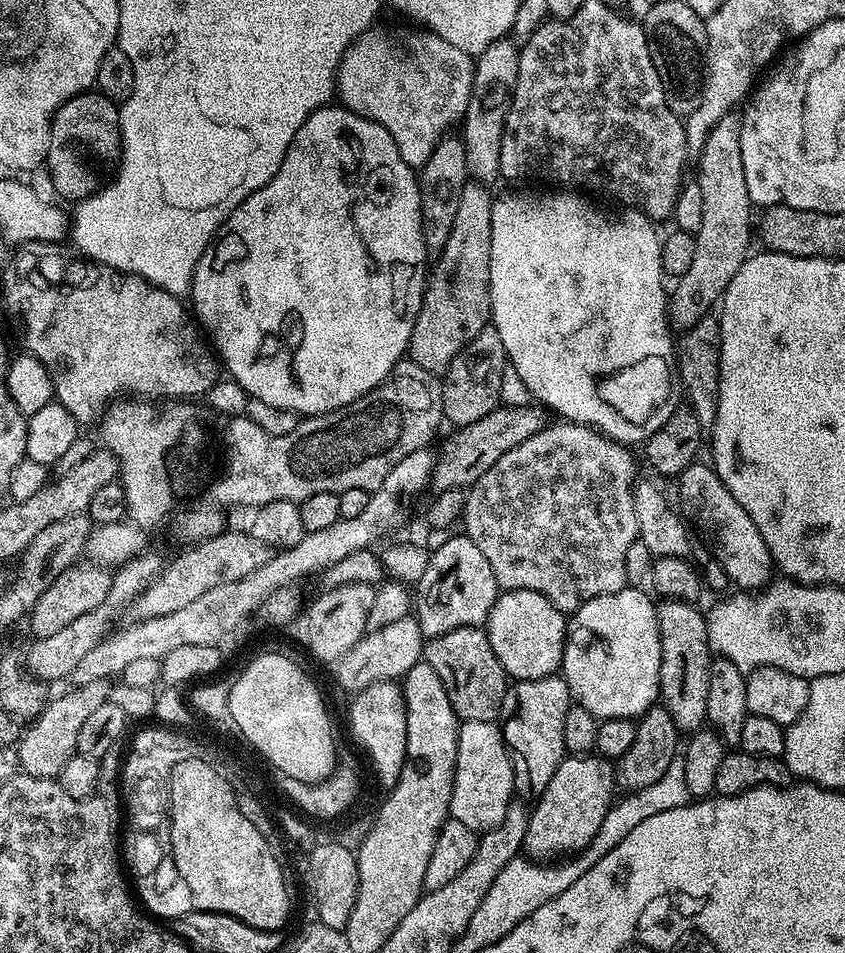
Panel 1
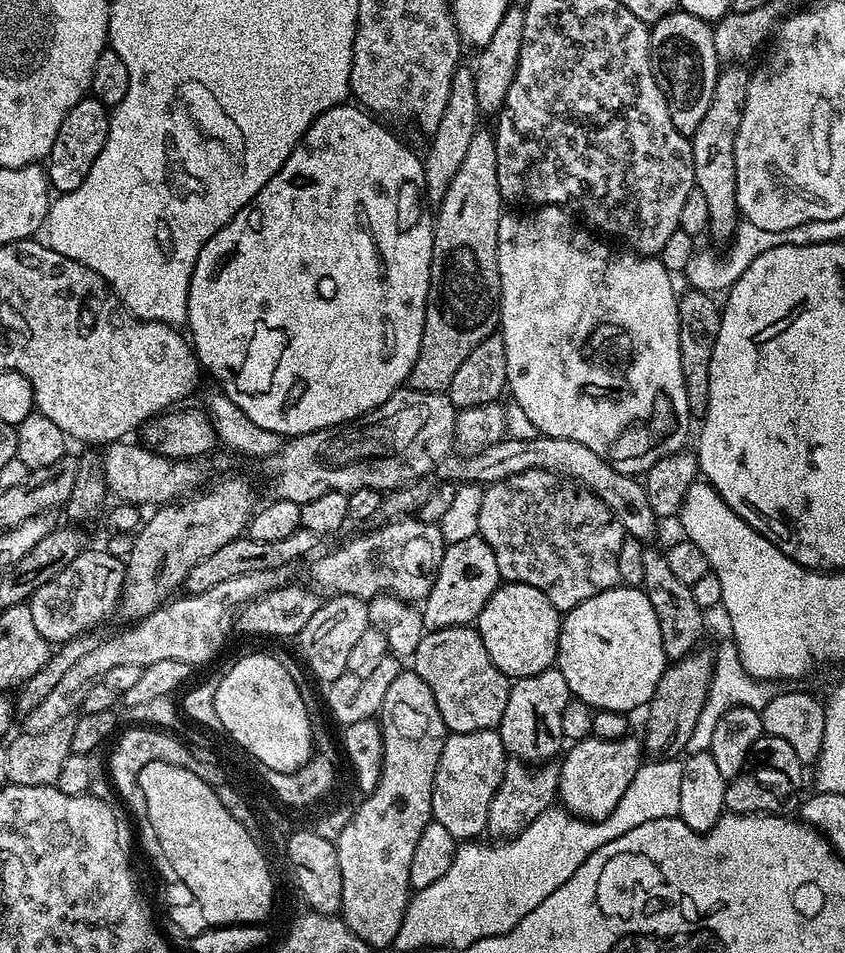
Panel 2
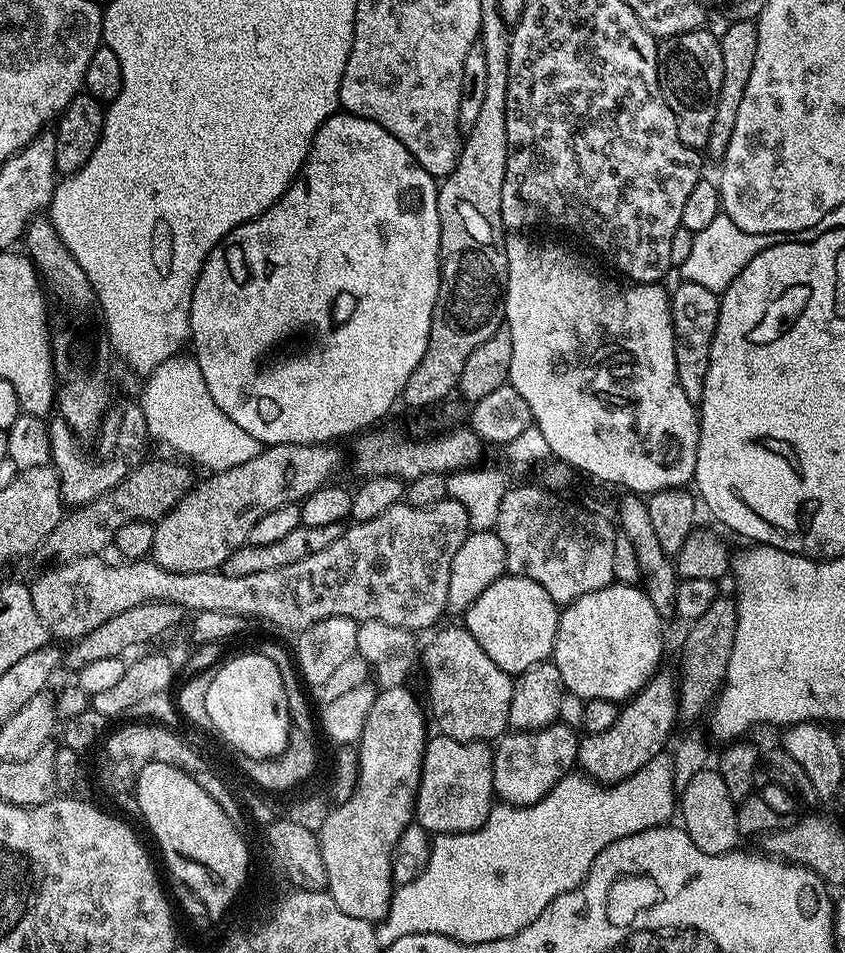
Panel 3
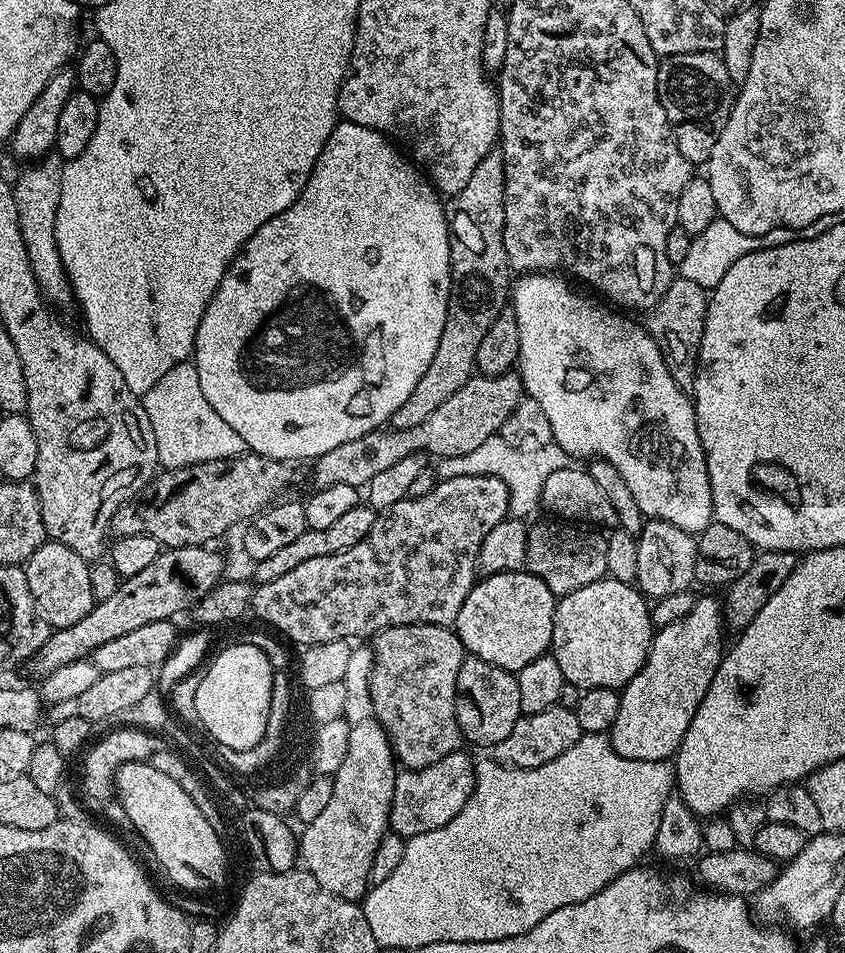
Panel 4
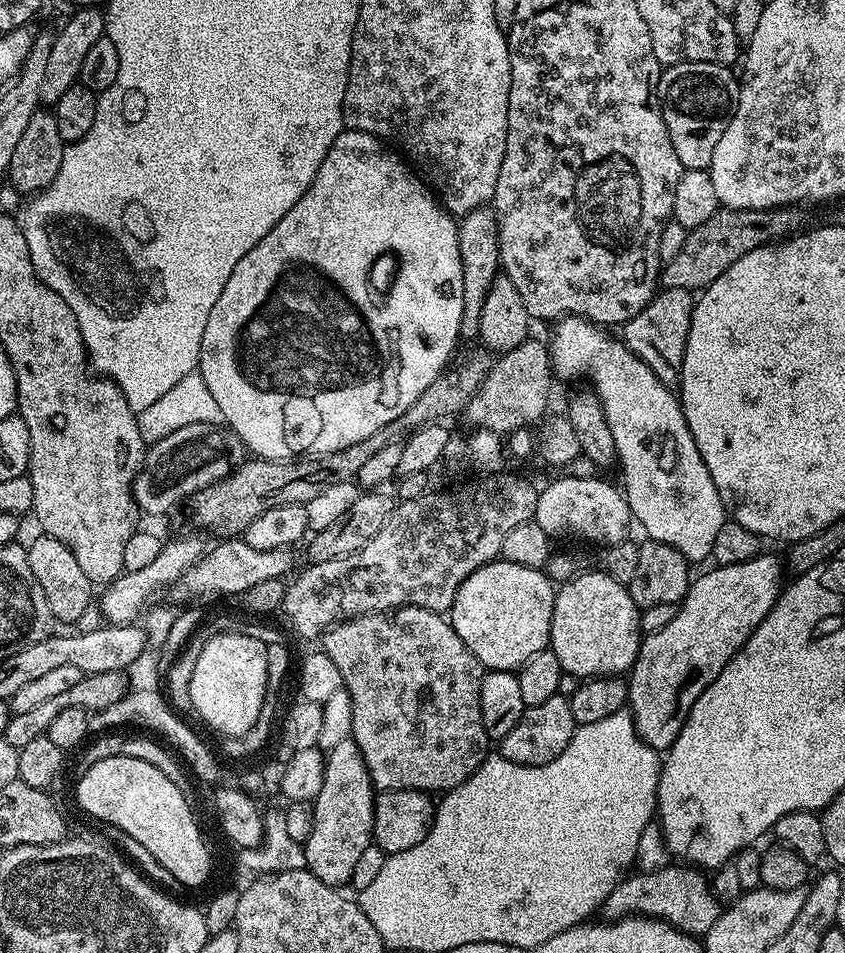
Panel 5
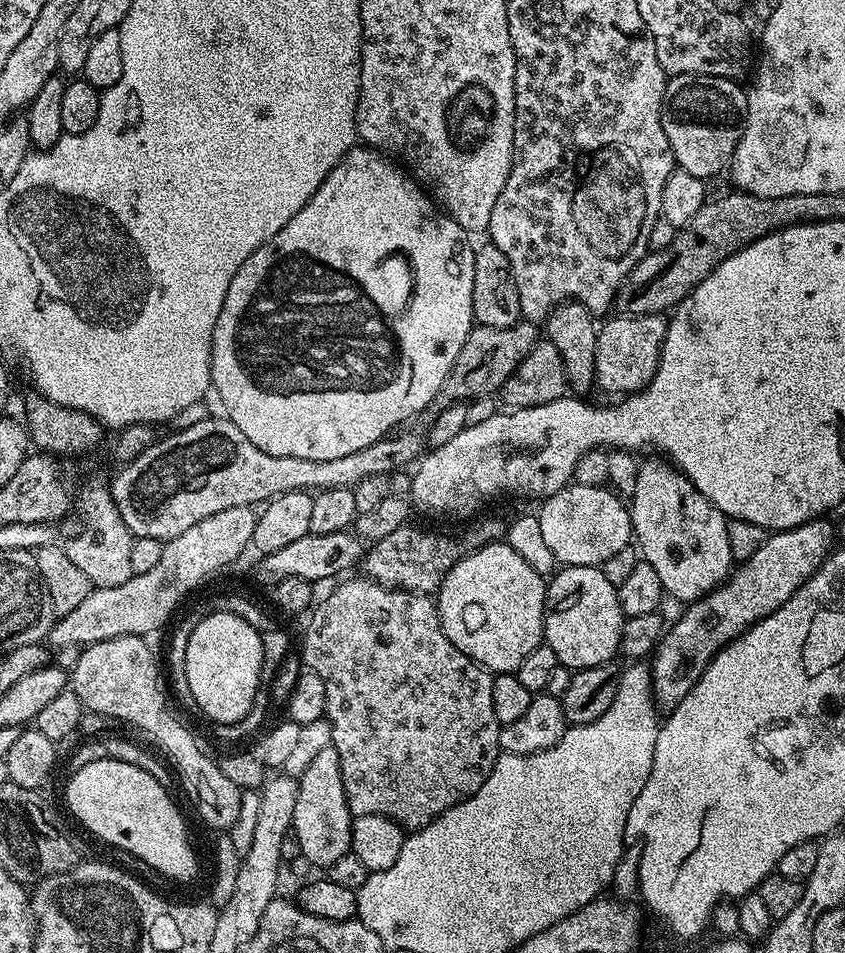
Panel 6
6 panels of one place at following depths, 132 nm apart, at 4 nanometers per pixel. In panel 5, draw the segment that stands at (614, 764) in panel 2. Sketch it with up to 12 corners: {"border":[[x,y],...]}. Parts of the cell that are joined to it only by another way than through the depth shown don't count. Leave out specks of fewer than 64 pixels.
{"border":[[761,554],[693,579],[641,639],[628,703],[667,750],[694,702],[776,607]]}

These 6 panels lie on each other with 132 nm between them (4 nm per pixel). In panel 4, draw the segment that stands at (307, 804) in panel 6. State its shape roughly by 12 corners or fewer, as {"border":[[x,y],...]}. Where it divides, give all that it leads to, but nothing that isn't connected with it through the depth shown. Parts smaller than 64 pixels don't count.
{"border":[[374,718],[351,725],[330,802],[298,856],[343,900],[368,895],[398,761]]}

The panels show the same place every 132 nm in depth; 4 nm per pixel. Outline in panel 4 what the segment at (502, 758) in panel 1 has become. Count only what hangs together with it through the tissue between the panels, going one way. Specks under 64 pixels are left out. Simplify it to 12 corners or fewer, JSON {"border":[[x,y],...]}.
{"border":[[464,750],[397,771],[388,827],[438,830],[466,806],[476,765]]}

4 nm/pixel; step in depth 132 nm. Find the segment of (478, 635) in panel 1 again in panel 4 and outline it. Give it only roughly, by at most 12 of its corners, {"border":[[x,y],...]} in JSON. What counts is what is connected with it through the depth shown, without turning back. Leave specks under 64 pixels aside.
{"border":[[465,659],[458,674],[461,737],[491,746],[522,715],[515,675]]}

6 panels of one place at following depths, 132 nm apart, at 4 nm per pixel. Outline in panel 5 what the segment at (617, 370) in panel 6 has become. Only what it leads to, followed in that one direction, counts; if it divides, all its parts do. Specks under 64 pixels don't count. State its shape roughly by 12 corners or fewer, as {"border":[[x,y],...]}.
{"border":[[664,288],[622,339],[662,383],[680,383],[694,296]]}

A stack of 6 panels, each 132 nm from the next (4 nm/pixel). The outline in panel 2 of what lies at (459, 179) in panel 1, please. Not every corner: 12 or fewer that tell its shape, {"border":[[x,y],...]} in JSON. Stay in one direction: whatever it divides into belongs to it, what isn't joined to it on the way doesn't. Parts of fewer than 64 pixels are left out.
{"border":[[471,67],[457,68],[423,155],[425,201],[438,206],[481,127]]}

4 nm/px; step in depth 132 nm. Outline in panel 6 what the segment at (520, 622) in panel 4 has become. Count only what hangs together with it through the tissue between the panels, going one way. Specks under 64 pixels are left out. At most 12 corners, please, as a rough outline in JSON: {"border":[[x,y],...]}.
{"border":[[507,542],[435,593],[475,664],[512,674],[544,639],[546,580]]}

